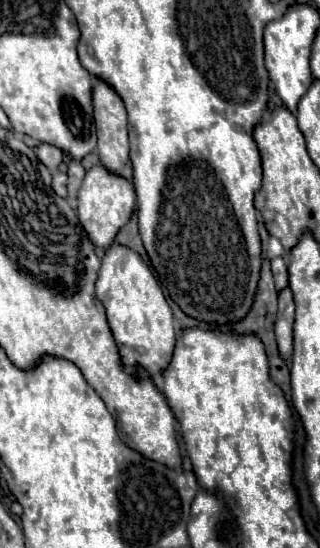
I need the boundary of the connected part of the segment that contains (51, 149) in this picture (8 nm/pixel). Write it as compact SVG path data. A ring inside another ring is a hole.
M39 144L37 146L37 158L51 170L55 172L57 166L63 162L63 152L57 146L51 144Z

